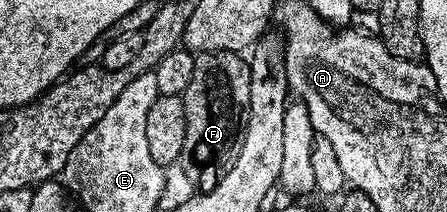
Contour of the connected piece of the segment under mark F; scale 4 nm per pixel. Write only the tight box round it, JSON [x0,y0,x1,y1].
[180,53,251,190]

